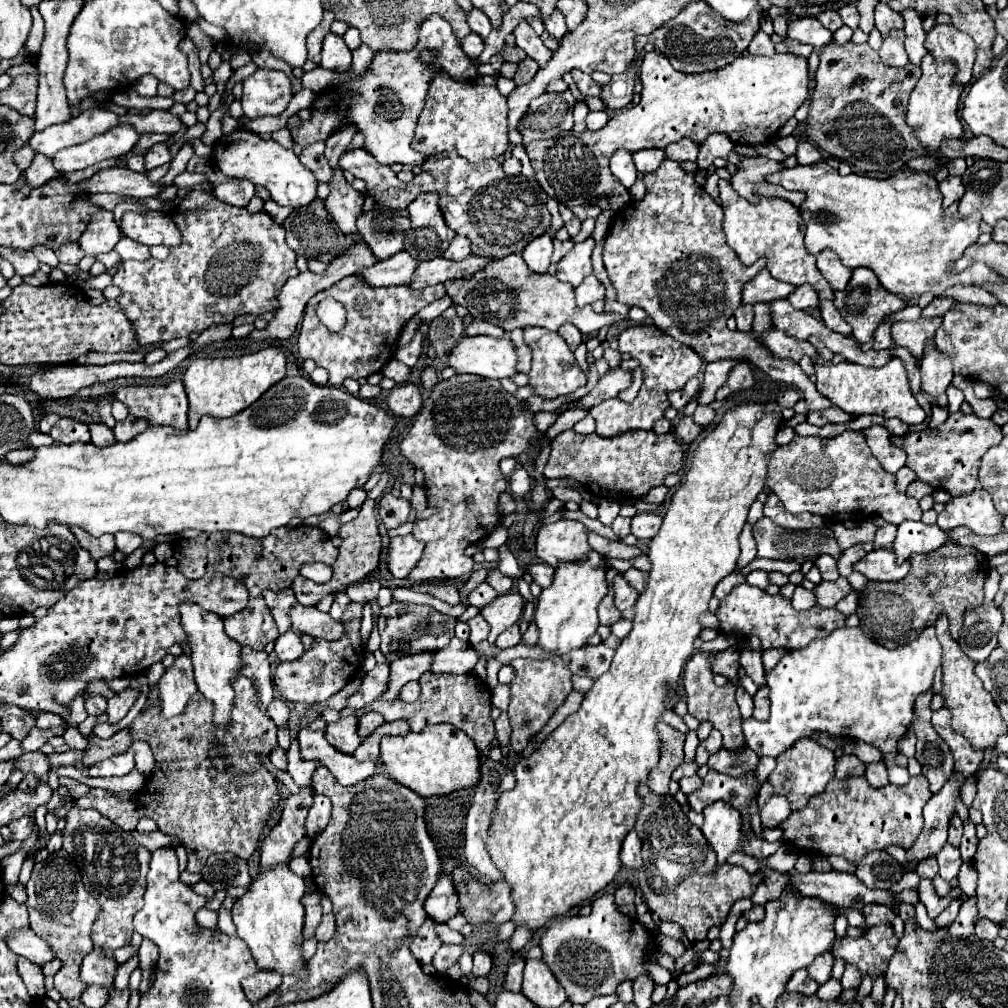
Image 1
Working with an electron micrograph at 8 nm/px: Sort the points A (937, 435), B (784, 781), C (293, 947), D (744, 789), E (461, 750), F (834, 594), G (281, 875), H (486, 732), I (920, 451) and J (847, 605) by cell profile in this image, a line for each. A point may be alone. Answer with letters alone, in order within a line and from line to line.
A I
B
C G
D
E
F
H
J

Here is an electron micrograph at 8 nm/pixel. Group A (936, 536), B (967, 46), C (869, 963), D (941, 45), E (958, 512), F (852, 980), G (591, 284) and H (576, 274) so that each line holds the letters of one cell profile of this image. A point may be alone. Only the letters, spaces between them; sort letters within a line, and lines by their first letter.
A
B D
C
E
F
G
H

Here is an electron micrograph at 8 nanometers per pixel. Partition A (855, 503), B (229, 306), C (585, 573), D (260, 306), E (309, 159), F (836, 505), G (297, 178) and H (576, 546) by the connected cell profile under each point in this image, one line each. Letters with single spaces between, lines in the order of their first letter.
A F
B D
C
E
G
H

